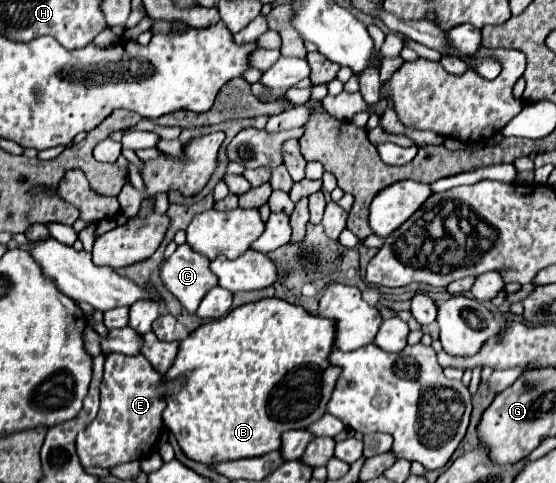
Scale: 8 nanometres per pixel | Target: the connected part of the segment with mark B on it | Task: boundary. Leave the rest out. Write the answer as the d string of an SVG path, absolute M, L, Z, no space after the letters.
M260 299L256 303L248 303L244 307L236 307L232 309L226 317L218 319L218 321L210 321L202 327L198 327L194 333L190 333L184 341L180 341L180 351L178 357L174 361L174 365L166 371L168 379L176 379L180 375L186 375L186 383L178 393L172 393L166 397L168 407L164 409L164 425L176 435L182 451L200 463L222 463L222 461L234 461L234 459L216 459L216 457L258 457L258 455L266 455L270 451L278 451L280 449L280 439L284 431L290 429L298 429L298 427L308 427L314 421L318 421L324 413L326 413L326 405L332 397L332 389L336 387L336 381L340 377L340 369L336 369L336 365L332 365L328 361L328 353L334 349L334 341L336 341L336 323L332 319L320 317L320 315L312 315L306 309L302 309L300 305L292 305L284 299Z

